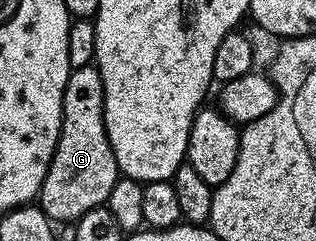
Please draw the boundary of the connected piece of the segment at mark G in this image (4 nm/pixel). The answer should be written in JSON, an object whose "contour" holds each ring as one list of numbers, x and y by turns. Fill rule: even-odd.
{"contour":[[96,66,74,67,69,72,69,80,61,102,61,132,57,138,57,148,53,151,53,160,49,163,49,172,41,182,39,207,50,220,71,219,77,221,89,210,102,206,108,200,112,187,119,178,117,162,105,132,105,94,101,73]]}

